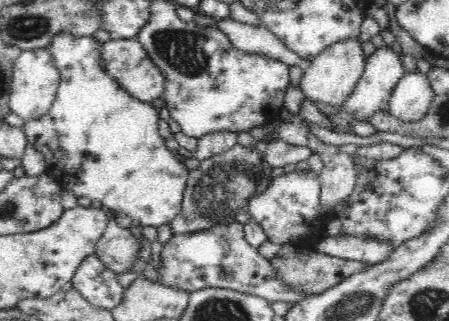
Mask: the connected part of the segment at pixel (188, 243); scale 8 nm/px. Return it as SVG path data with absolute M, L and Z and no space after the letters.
M232 220L203 231L177 234L170 237L161 249L159 284L186 292L202 288L228 288L251 296L258 296L272 304L275 301L298 303L310 295L288 289L280 279L271 261L258 253L245 237L243 224Z

